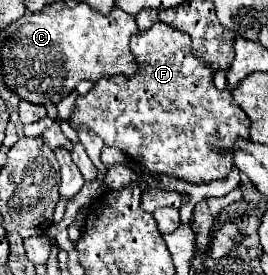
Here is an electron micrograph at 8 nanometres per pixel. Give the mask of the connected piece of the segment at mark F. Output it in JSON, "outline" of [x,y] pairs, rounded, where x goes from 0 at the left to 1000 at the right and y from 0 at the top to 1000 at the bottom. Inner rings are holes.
{"outline":[[[575,84],[552,113],[522,113],[485,142],[485,185],[515,229],[515,258],[493,280],[425,273],[373,287],[351,331],[291,353],[276,411],[254,433],[261,462],[276,476],[291,476],[306,455],[343,469],[396,535],[448,542],[493,585],[522,593],[567,629],[687,651],[701,665],[784,665],[799,651],[836,651],[873,600],[873,520],[896,498],[925,505],[925,425],[888,382],[866,375],[866,338],[851,324],[813,331],[799,316],[791,258],[761,222],[731,215],[709,178],[709,135],[642,105],[634,91]]]}

